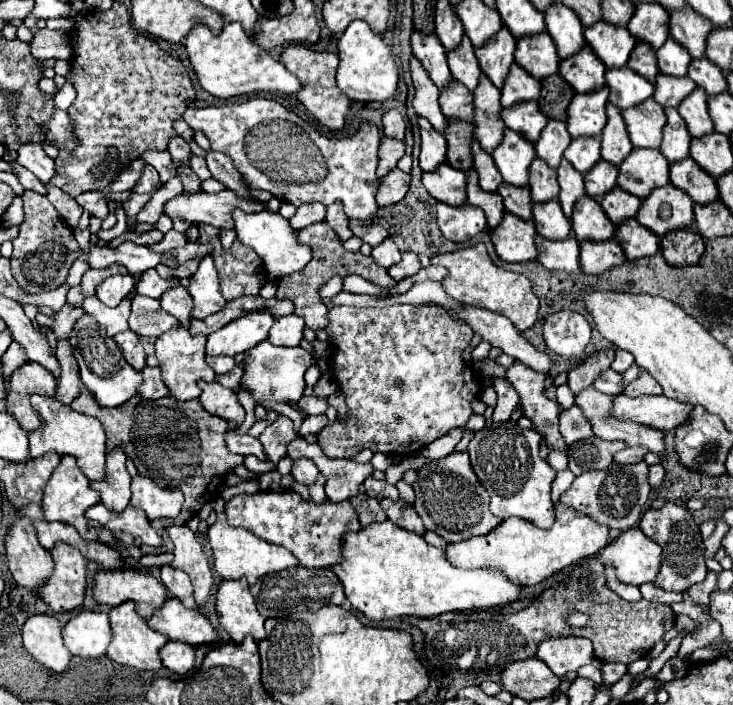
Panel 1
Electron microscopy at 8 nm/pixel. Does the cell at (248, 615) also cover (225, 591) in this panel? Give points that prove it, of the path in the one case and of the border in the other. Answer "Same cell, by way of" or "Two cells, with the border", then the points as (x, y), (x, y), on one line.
Same cell, by way of (230, 610)

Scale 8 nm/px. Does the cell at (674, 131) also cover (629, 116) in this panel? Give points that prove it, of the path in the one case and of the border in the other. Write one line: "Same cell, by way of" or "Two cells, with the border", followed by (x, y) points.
Two cells, with the border (659, 150), (663, 139), (663, 130), (667, 123), (667, 117), (664, 108)

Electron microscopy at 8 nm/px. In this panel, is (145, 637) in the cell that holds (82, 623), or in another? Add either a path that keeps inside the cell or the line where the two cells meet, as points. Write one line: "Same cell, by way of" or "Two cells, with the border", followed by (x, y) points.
Two cells, with the border (105, 656), (106, 651), (108, 650), (108, 645), (110, 645), (110, 641), (112, 640), (112, 628), (109, 620), (109, 614), (107, 611)

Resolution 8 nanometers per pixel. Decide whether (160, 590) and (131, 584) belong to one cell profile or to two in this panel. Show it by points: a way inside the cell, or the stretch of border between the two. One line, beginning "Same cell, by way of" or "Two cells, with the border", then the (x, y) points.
Same cell, by way of (138, 589)

